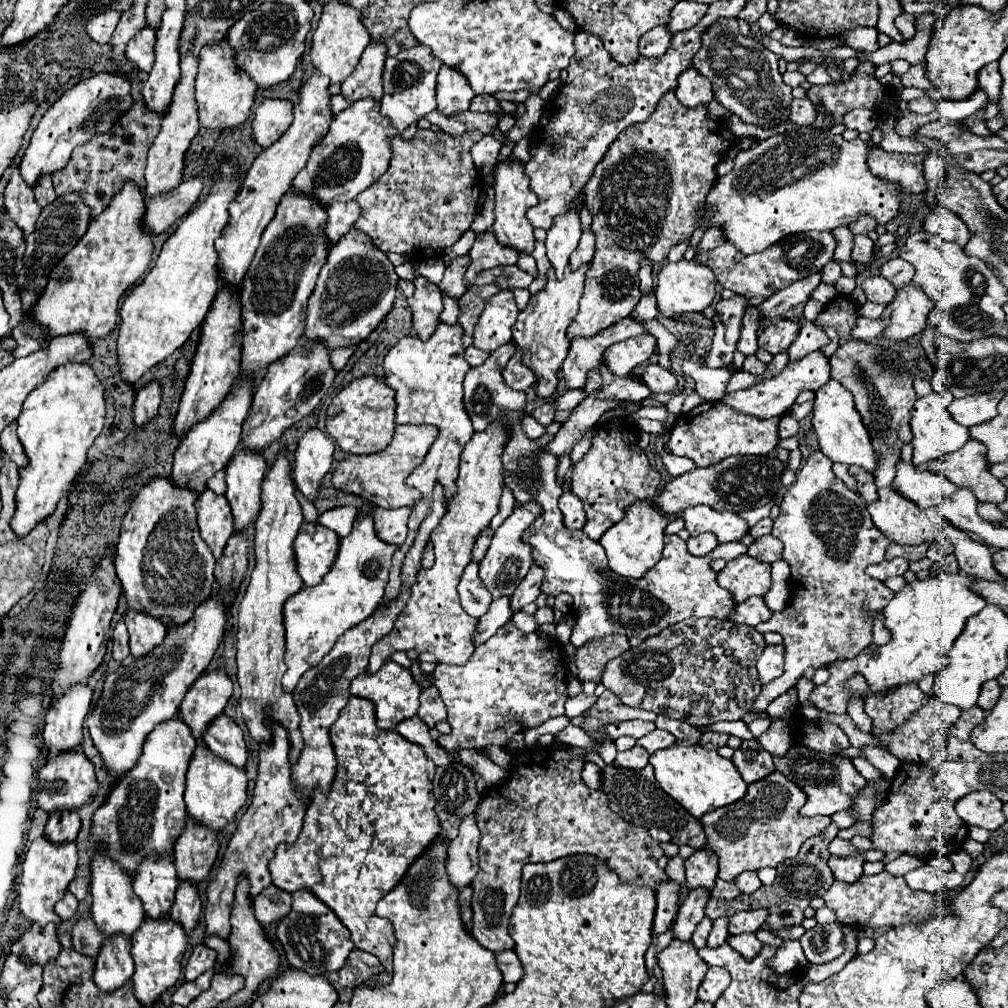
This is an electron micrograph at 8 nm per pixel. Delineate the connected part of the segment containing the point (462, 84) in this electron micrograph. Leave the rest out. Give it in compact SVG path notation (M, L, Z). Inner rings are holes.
M441 66L437 76L437 112L443 116L467 112L473 98L475 92L469 88L469 82L457 70Z

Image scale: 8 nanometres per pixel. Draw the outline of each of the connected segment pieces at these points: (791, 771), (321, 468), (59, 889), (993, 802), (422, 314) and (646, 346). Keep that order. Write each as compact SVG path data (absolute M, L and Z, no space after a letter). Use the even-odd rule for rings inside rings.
M793 746L789 754L775 756L773 760L775 760L775 768L781 770L789 780L793 780L805 792L807 802L801 808L801 816L817 816L817 814L833 816L835 812L847 810L849 804L853 804L853 796L857 794L857 790L867 784L849 758L841 758L835 754Z
M313 428L309 430L295 450L295 468L293 478L297 484L297 490L309 500L315 502L315 498L321 492L323 478L331 470L333 462L333 450L335 444L329 436L325 436L321 430Z
M41 836L27 850L21 868L23 870L21 870L21 882L19 882L19 910L23 918L31 924L39 924L41 928L45 928L49 922L59 926L63 920L55 914L53 906L63 898L69 882L75 878L77 844L67 842L67 844L53 846L45 836Z
M989 790L971 792L963 796L955 806L957 814L969 826L979 826L985 830L997 830L1005 822L1001 808L1003 808L1003 802Z
M417 276L413 284L415 284L415 294L409 298L409 306L413 310L413 330L419 338L427 340L439 324L439 314L443 304L441 290L425 276Z
M645 332L641 336L633 336L629 340L617 342L607 348L605 366L617 376L629 376L629 372L637 364L651 358L655 348L657 348L657 338L653 334Z

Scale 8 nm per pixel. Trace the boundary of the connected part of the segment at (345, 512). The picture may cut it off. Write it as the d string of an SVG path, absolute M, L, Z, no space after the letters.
M339 506L339 508L331 508L327 512L323 512L319 516L319 522L327 528L331 528L333 532L337 532L339 536L347 536L353 528L353 520L357 516L357 508L355 506Z

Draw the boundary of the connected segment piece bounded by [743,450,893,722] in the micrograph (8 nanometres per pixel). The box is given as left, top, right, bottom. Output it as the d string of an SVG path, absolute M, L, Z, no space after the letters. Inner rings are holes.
M815 450L809 454L805 466L797 472L797 482L785 492L781 502L781 514L775 518L773 524L773 536L777 536L783 542L783 560L791 566L791 596L789 606L783 612L775 612L771 620L765 624L757 624L757 632L777 632L783 636L783 644L787 648L785 652L785 672L763 686L761 698L757 698L757 704L749 714L743 716L743 722L753 720L755 710L767 710L769 702L787 692L791 686L797 684L799 676L807 668L823 668L837 660L847 660L857 656L861 650L865 650L871 644L871 620L869 616L873 612L879 612L889 604L893 598L893 592L879 580L873 580L865 574L865 568L869 564L879 564L885 554L885 548L889 544L887 536L873 524L867 506L863 506L861 498L849 490L835 474L833 474L833 462L821 452Z

